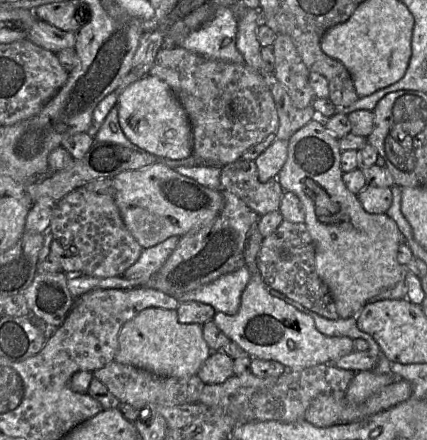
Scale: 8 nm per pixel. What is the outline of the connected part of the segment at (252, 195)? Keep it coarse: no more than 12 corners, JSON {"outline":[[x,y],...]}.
{"outline":[[254,160],[222,167],[221,189],[260,217],[279,209],[285,190],[261,182]]}

